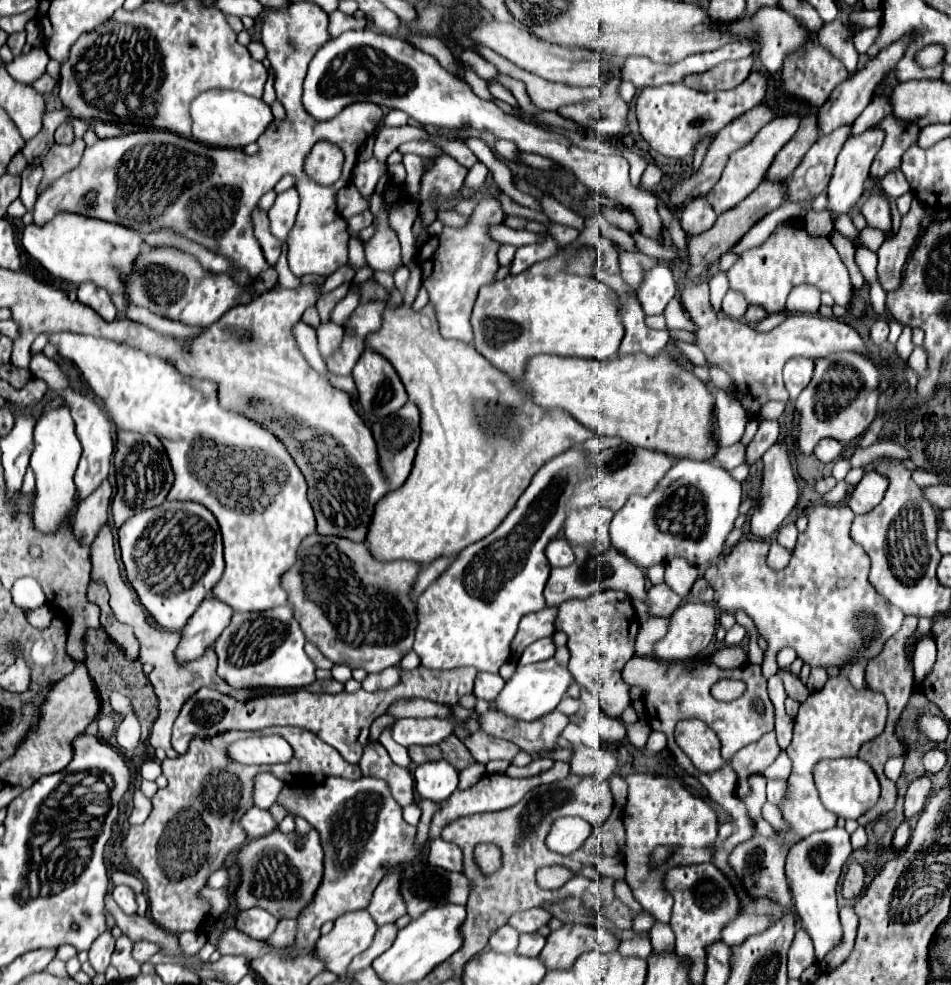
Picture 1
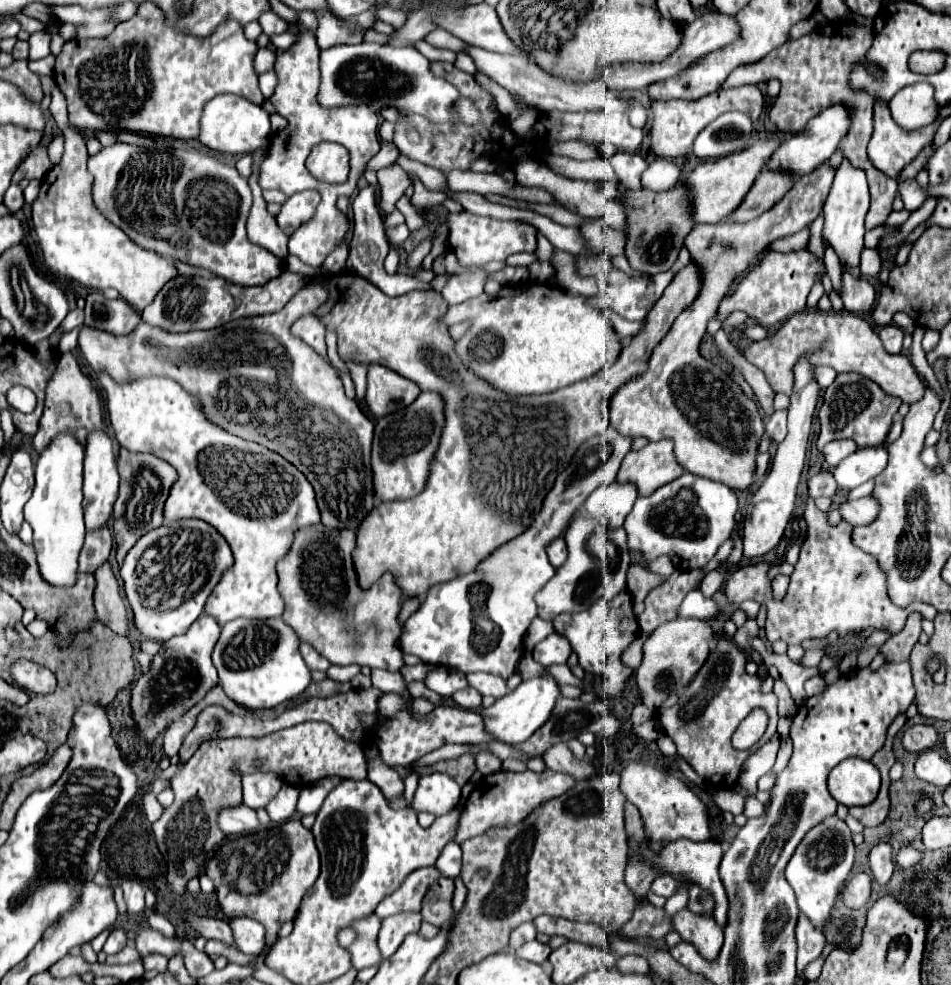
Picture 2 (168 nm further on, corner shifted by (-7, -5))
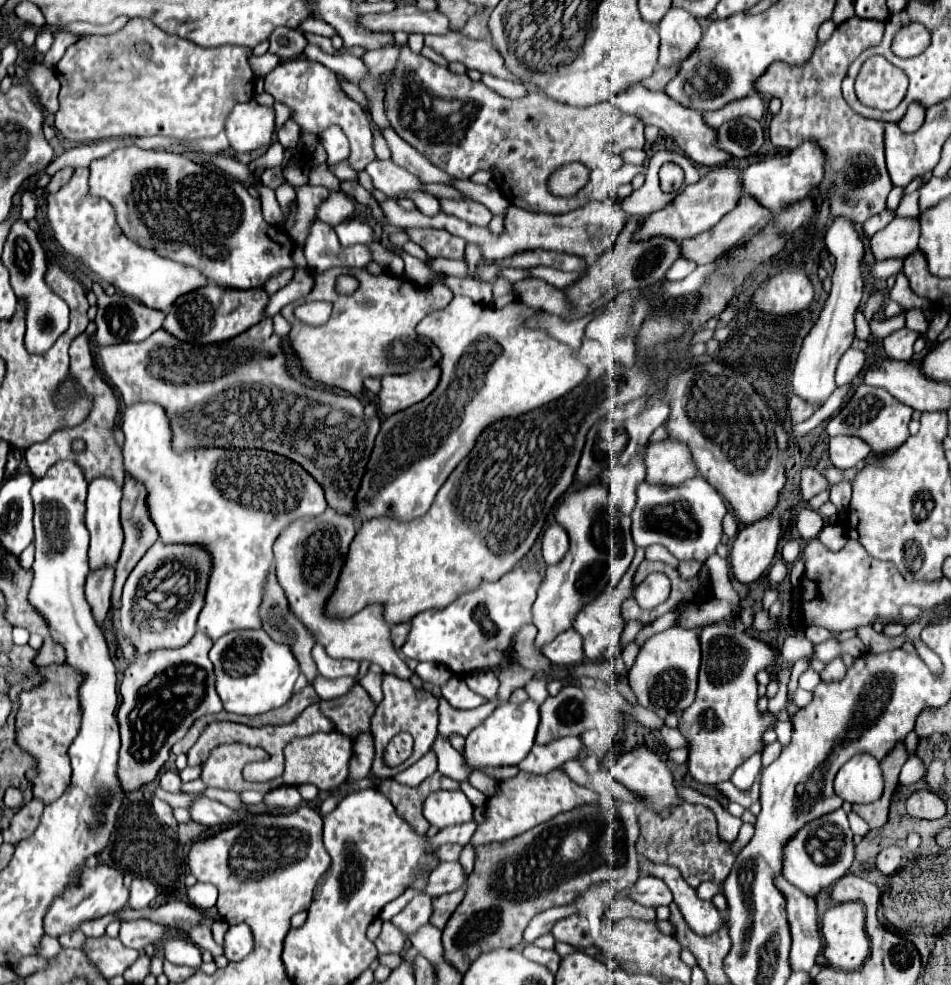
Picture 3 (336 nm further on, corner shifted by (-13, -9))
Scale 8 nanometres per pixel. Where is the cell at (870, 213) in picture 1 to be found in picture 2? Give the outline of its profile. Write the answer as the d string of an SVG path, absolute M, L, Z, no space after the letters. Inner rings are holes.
M839 19L833 23L819 25L811 33L785 43L783 47L777 47L771 51L771 55L765 55L761 61L737 67L729 77L723 89L735 87L735 85L761 85L769 79L779 79L781 93L773 103L771 109L771 121L777 125L783 133L797 133L801 127L807 125L809 119L819 115L829 105L845 105L851 109L851 125L847 135L839 143L839 151L843 153L843 159L847 159L851 165L863 169L869 179L869 193L871 193L871 207L865 217L865 229L875 229L885 223L891 203L897 195L897 181L887 179L879 169L875 169L867 157L867 143L871 139L873 131L873 99L863 93L853 93L847 87L847 75L851 71L851 63L865 59L867 49L871 47L873 31L865 25L855 25L849 19Z

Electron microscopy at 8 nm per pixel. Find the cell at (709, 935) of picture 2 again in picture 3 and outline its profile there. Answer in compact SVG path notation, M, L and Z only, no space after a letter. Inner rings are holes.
M641 861L641 873L643 875L655 875L659 879L663 879L667 883L667 887L673 893L675 903L679 905L679 911L683 915L683 919L687 921L687 925L697 933L697 935L713 935L715 931L719 931L723 927L723 917L719 913L719 909L711 903L711 901L701 901L695 893L695 889L691 889L683 879L681 873L671 867L671 865L655 865L651 861Z

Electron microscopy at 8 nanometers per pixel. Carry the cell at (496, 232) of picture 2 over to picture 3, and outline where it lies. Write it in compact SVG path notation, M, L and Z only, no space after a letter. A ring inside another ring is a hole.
M385 199L379 203L383 211L383 225L385 227L433 227L433 229L445 229L457 237L463 237L467 243L473 243L481 249L481 257L485 261L501 261L507 257L513 257L523 251L533 251L533 249L551 249L551 251L561 251L561 253L571 253L577 257L583 257L585 261L591 263L591 259L601 257L615 241L625 227L631 215L625 213L619 203L611 205L609 200L600 203L587 203L575 211L569 211L565 215L547 215L547 213L529 213L519 209L517 205L511 205L505 215L505 225L499 235L491 233L489 227L477 227L469 225L453 215L439 213L437 217L427 217L423 213L415 211L405 211L399 207L395 199Z

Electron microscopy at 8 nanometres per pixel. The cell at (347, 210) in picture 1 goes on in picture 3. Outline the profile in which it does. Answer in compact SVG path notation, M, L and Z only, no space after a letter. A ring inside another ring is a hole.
M331 191L331 195L325 199L325 203L321 203L319 207L319 221L335 227L343 221L347 221L347 217L351 217L355 211L355 203L347 197L347 193L343 191Z

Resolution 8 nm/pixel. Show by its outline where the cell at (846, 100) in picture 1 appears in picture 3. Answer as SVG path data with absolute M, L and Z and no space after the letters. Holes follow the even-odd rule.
M805 141L797 149L789 151L781 157L767 157L763 161L751 163L743 169L743 193L755 197L761 205L777 211L793 201L805 199L811 191L815 191L825 175L825 151L821 151L819 143Z

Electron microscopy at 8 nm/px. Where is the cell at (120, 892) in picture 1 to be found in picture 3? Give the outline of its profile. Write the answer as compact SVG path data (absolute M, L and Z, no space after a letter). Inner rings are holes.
M133 879L129 891L131 891L131 895L129 895L131 909L145 909L157 895L155 885L147 879Z

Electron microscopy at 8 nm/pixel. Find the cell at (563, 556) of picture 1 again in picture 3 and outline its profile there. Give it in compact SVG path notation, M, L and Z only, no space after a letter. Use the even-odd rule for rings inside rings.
M551 525L543 535L543 559L547 565L557 565L569 551L569 539L563 527Z

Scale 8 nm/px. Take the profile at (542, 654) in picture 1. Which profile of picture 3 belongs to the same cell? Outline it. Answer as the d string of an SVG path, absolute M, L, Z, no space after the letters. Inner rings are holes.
M567 629L561 635L557 635L551 643L547 643L543 655L553 665L563 665L563 667L579 665L583 663L583 639L581 635L577 635L577 631Z

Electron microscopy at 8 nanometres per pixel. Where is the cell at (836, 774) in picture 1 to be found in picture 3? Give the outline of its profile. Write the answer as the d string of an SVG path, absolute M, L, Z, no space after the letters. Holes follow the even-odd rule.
M869 753L851 757L835 777L835 793L849 803L873 803L881 797L883 775L879 761Z

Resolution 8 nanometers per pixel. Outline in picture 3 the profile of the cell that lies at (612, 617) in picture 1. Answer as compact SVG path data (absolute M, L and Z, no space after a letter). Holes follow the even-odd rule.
M637 549L635 553L635 559L629 567L629 571L625 573L625 577L617 583L617 587L611 587L605 591L605 595L597 597L591 605L583 607L583 611L575 617L573 621L573 629L583 637L583 651L585 651L585 657L589 661L603 661L605 659L605 651L609 647L615 649L613 657L615 659L619 653L621 653L621 633L625 629L625 619L623 619L623 613L621 613L621 607L623 607L623 595L631 593L631 587L633 587L633 575L639 567L639 563L645 559L645 549Z

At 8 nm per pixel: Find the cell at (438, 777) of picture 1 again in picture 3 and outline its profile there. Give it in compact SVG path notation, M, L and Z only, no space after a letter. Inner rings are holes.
M435 791L423 803L425 819L443 829L473 819L473 807L463 791Z

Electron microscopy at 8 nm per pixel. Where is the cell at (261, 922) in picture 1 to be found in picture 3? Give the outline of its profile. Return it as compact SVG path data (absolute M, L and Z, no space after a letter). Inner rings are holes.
M245 923L229 927L229 931L225 935L225 957L229 961L245 959L253 951L253 947L255 947L253 931Z

